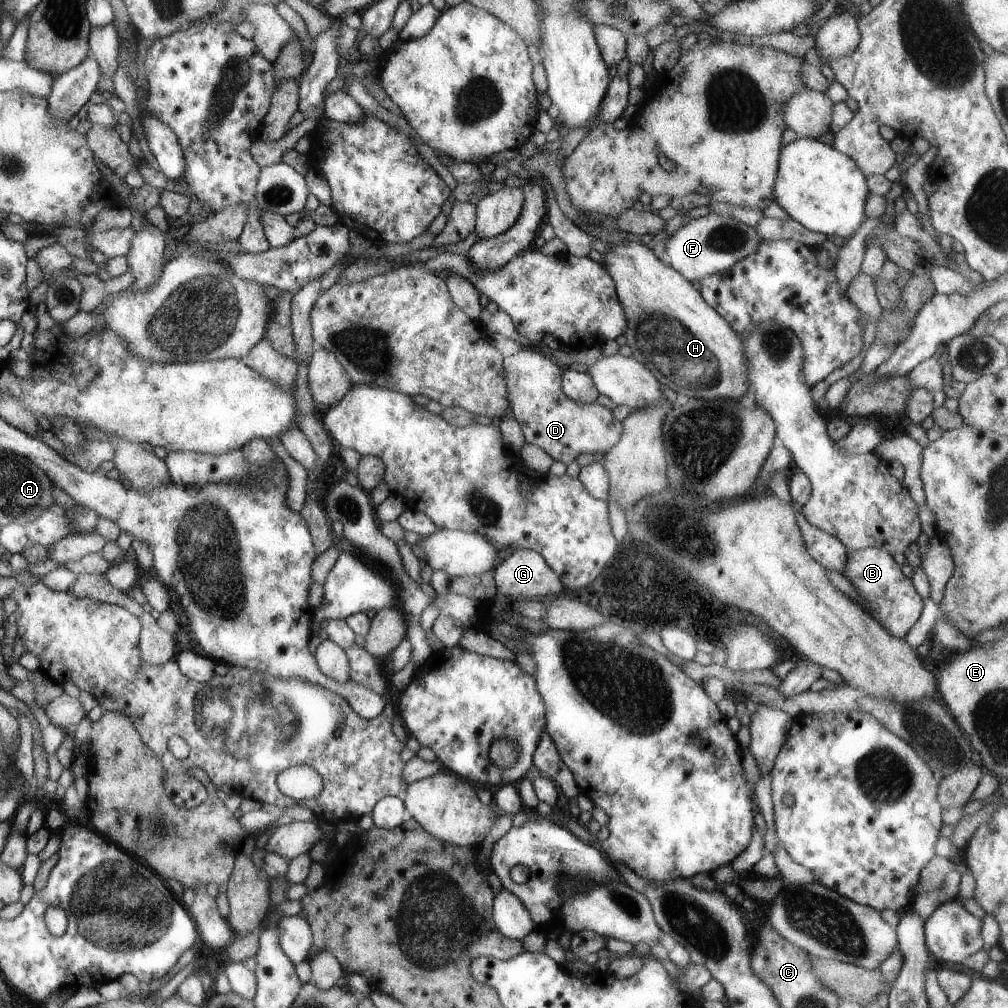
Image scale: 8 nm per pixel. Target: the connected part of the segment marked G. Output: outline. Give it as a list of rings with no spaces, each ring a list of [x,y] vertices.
[[[530,549],[514,551],[492,571],[497,592],[510,601],[556,596],[565,587],[544,557]]]

